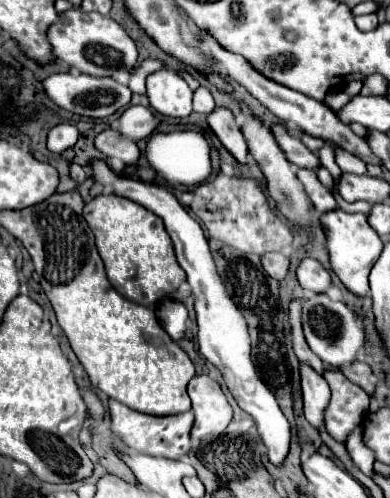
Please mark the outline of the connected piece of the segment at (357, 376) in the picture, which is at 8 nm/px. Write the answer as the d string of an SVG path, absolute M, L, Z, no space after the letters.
M358 361L358 363L354 363L352 367L350 367L350 365L342 367L340 371L342 371L342 373L344 373L352 383L360 385L368 395L372 395L372 393L374 393L374 385L372 385L372 381L370 381L372 369L370 369L370 365L368 365L368 363Z

